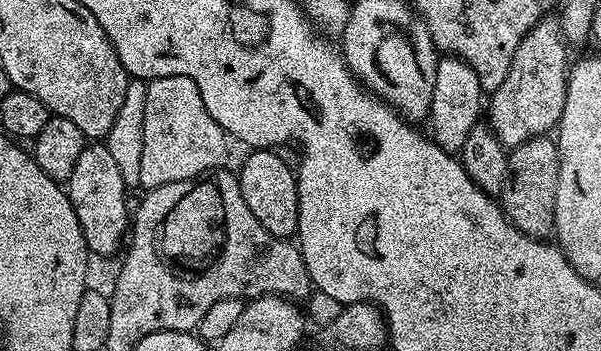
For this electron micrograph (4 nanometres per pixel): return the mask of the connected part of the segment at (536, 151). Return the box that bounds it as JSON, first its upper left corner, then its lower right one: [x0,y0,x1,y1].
[499,136,559,239]

